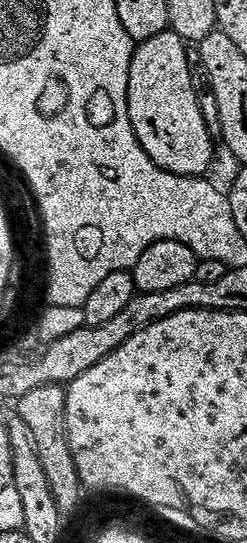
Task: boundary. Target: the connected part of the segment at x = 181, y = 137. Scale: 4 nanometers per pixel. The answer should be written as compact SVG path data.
M165 31L158 35L154 35L154 39L146 39L135 46L132 54L132 62L130 63L128 110L130 111L130 123L138 135L138 143L142 143L146 155L150 155L150 159L154 159L154 163L159 169L165 169L171 173L176 173L179 177L204 177L205 174L207 174L207 169L212 165L212 156L215 155L216 149L212 146L212 133L208 130L208 121L204 118L204 109L200 106L200 97L196 94L196 85L192 82L192 65L188 62L188 49L189 46L185 41L183 41L178 34L171 31Z

